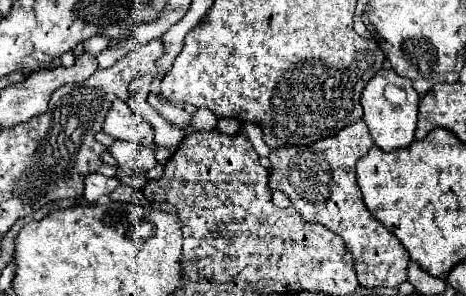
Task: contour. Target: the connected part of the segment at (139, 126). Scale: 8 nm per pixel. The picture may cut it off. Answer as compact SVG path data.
M120 99L114 101L110 113L106 115L102 131L112 135L114 139L154 147L154 129L150 127L150 123L146 119L138 117L130 109L130 105L126 101L120 101Z

